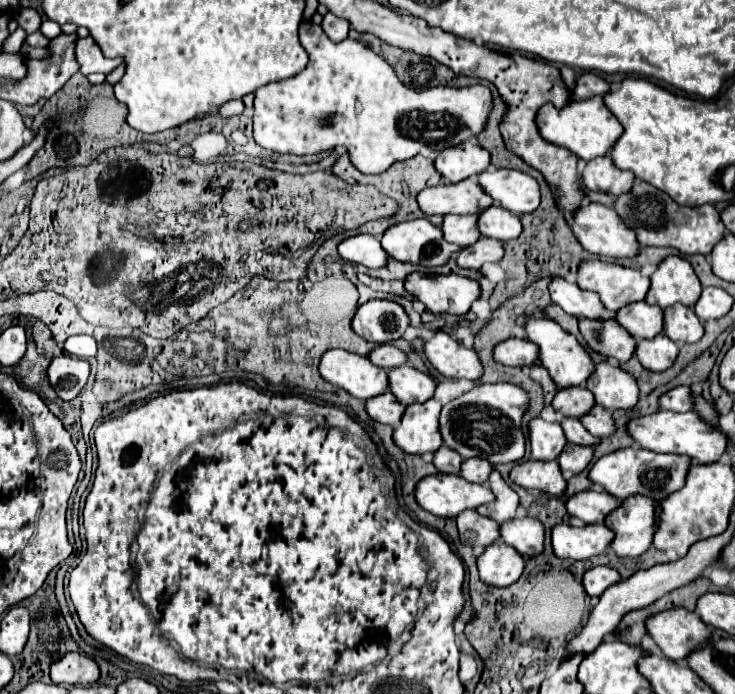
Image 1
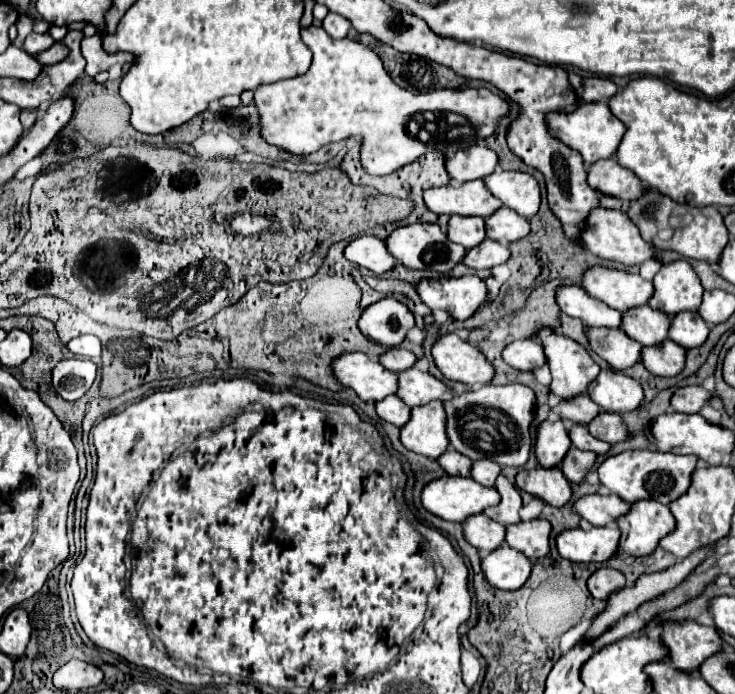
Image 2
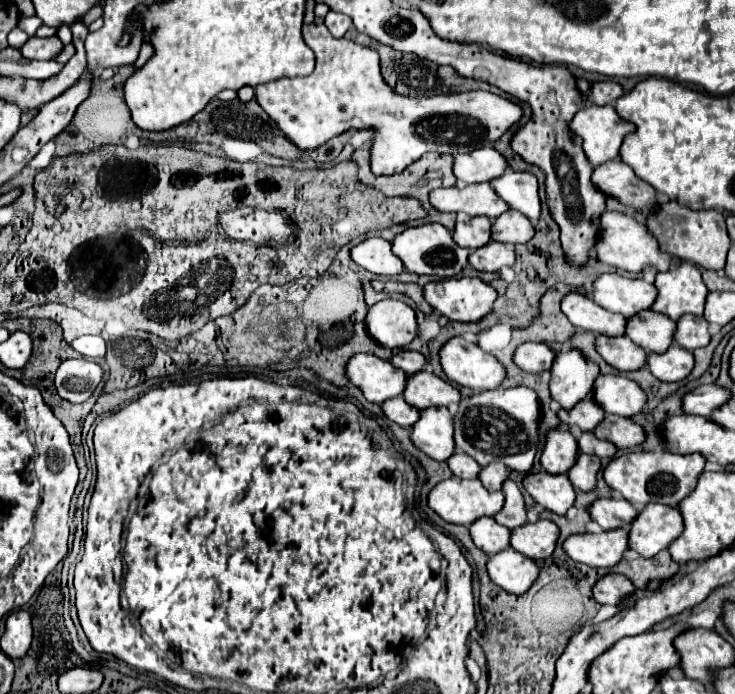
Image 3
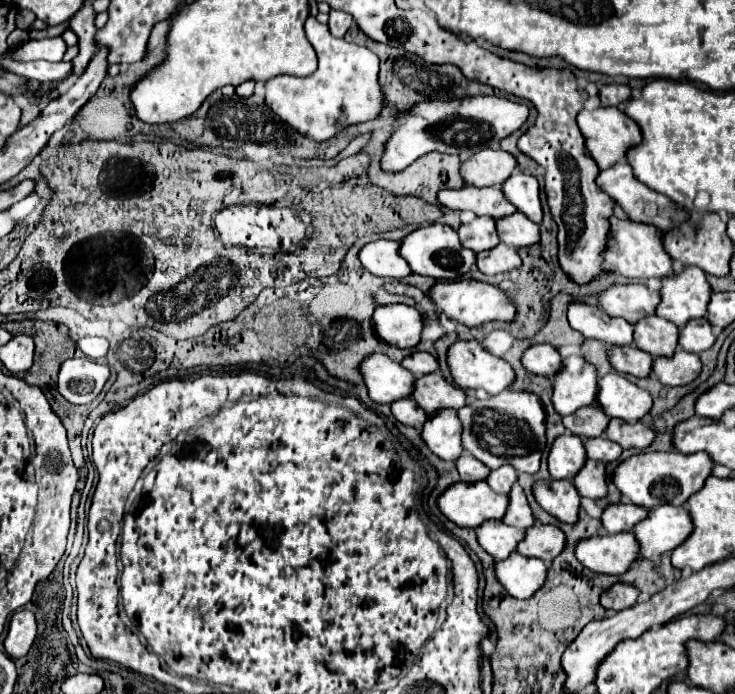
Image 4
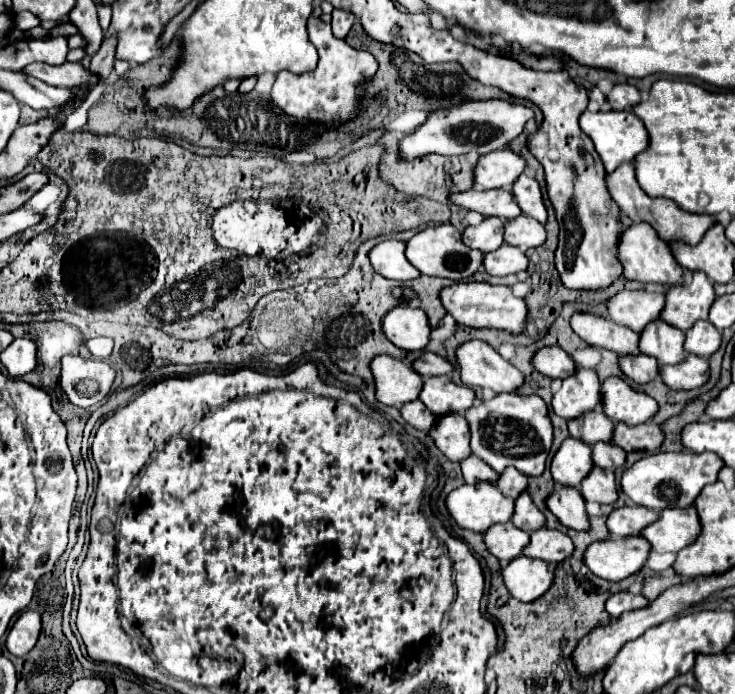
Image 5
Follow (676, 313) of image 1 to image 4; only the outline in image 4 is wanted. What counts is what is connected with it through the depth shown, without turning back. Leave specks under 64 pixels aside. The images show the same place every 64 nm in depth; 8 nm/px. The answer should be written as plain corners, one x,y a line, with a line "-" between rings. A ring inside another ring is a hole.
706,318
692,320
692,324
686,324
680,330
680,346
686,352
694,352
694,354
706,352
714,346
714,342
716,342
716,336
712,334
712,326

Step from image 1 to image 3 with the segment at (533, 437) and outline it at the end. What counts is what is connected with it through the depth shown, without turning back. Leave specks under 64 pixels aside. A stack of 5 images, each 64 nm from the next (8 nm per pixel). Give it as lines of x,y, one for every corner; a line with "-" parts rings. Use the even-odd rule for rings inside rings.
558,426
548,432
540,460
548,474
568,474
568,470
576,464
578,454
578,440
568,430

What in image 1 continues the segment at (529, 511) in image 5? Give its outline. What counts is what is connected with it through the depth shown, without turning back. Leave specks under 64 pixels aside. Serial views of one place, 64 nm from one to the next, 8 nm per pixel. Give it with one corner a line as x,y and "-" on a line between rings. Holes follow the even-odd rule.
492,472
492,480
490,480
490,488
496,494
496,500
492,504
484,504
478,508
478,512
482,516
488,516
492,520
496,520
498,524
514,520
516,516
516,508
520,504
518,494
510,488
510,484
504,482
504,478
500,476
500,472

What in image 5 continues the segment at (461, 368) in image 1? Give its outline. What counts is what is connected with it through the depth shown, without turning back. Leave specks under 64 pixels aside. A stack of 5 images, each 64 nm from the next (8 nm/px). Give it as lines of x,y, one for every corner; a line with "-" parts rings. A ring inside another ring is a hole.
470,340
458,350
462,384
500,392
516,392
524,384
524,374
504,360
488,342

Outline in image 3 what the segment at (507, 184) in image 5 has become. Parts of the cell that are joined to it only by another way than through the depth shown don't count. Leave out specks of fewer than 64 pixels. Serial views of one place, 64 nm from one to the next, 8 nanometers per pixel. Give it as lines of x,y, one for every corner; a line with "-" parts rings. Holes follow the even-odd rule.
492,146
478,148
470,154
456,156
454,172
462,184
482,184
502,176
508,170
508,160

